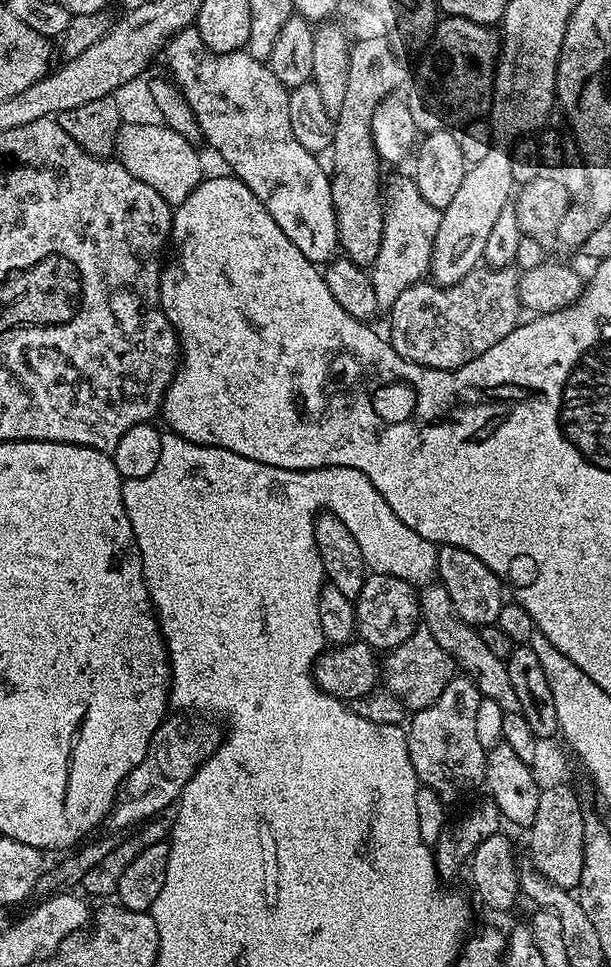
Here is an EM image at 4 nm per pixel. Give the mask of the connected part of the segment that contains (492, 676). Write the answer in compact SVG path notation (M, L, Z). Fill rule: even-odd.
M439 582L423 585L419 589L418 595L423 627L428 628L430 634L434 634L434 642L438 642L438 646L442 646L442 650L446 650L446 654L450 654L450 658L456 661L457 669L476 684L481 697L490 702L498 702L498 706L502 706L504 713L519 712L518 698L515 696L514 686L510 682L505 657L499 656L476 633L479 631L470 630L469 625L465 624L454 610L454 602L450 602L450 594L446 594L444 585Z

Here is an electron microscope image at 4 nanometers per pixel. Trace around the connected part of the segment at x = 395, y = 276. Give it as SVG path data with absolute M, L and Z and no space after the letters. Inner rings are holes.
M411 175L396 176L389 188L387 185L382 246L378 246L378 258L370 266L374 295L381 310L391 310L402 290L421 283L429 275L428 267L434 250L434 238L438 238L440 214L441 209L430 206L430 202L418 194Z

